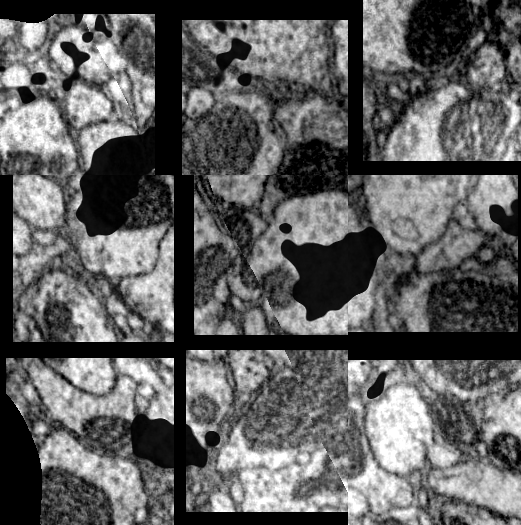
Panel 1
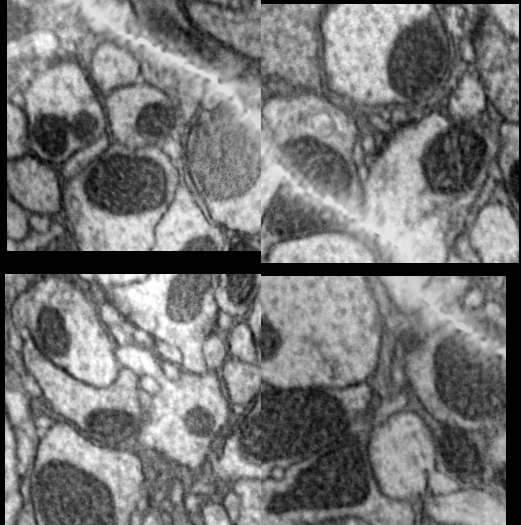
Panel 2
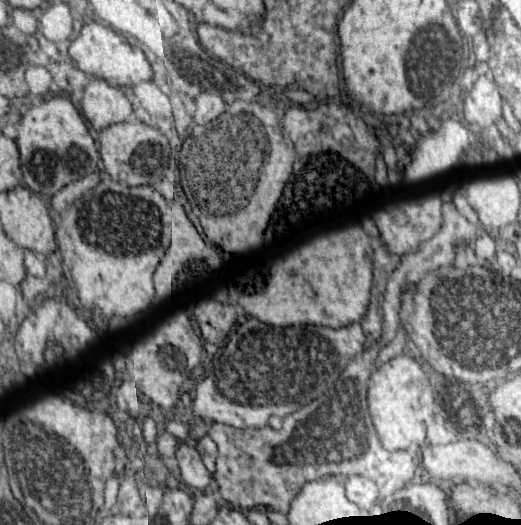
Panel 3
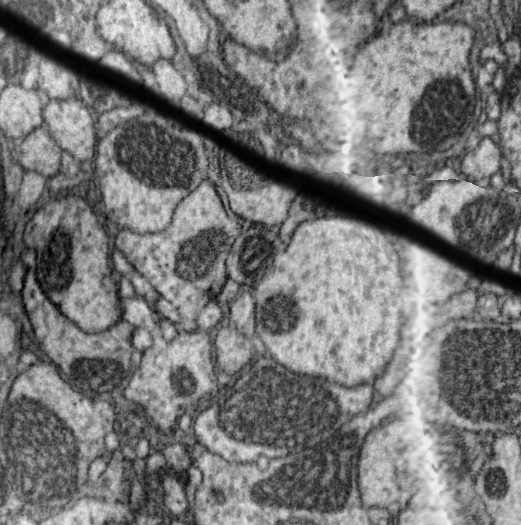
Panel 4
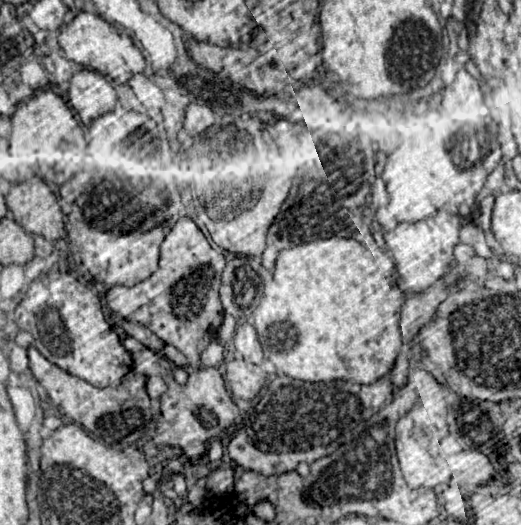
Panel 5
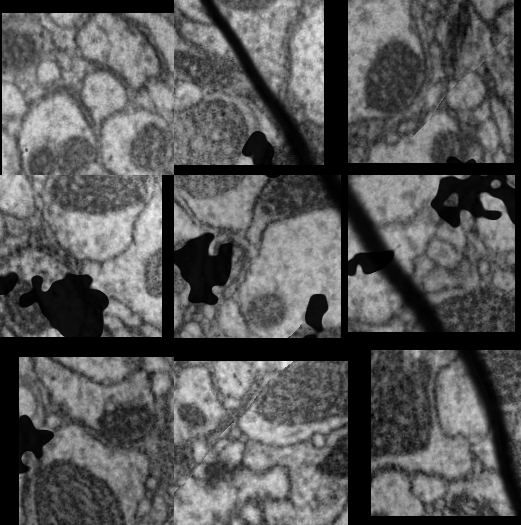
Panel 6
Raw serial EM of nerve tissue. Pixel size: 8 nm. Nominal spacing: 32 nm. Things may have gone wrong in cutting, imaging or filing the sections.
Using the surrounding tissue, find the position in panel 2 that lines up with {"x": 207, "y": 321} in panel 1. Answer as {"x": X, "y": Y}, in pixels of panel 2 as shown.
{"x": 193, "y": 336}

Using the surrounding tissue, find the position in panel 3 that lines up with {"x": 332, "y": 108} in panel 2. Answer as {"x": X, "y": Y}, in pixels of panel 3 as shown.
{"x": 351, "y": 117}

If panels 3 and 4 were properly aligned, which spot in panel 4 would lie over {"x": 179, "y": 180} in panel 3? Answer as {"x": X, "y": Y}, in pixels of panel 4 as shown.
{"x": 218, "y": 154}

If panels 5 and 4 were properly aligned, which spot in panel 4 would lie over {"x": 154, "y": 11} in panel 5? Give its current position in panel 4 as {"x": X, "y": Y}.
{"x": 199, "y": 2}

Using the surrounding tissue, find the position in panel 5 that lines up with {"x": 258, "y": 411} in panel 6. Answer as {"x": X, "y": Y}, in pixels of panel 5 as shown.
{"x": 248, "y": 437}

